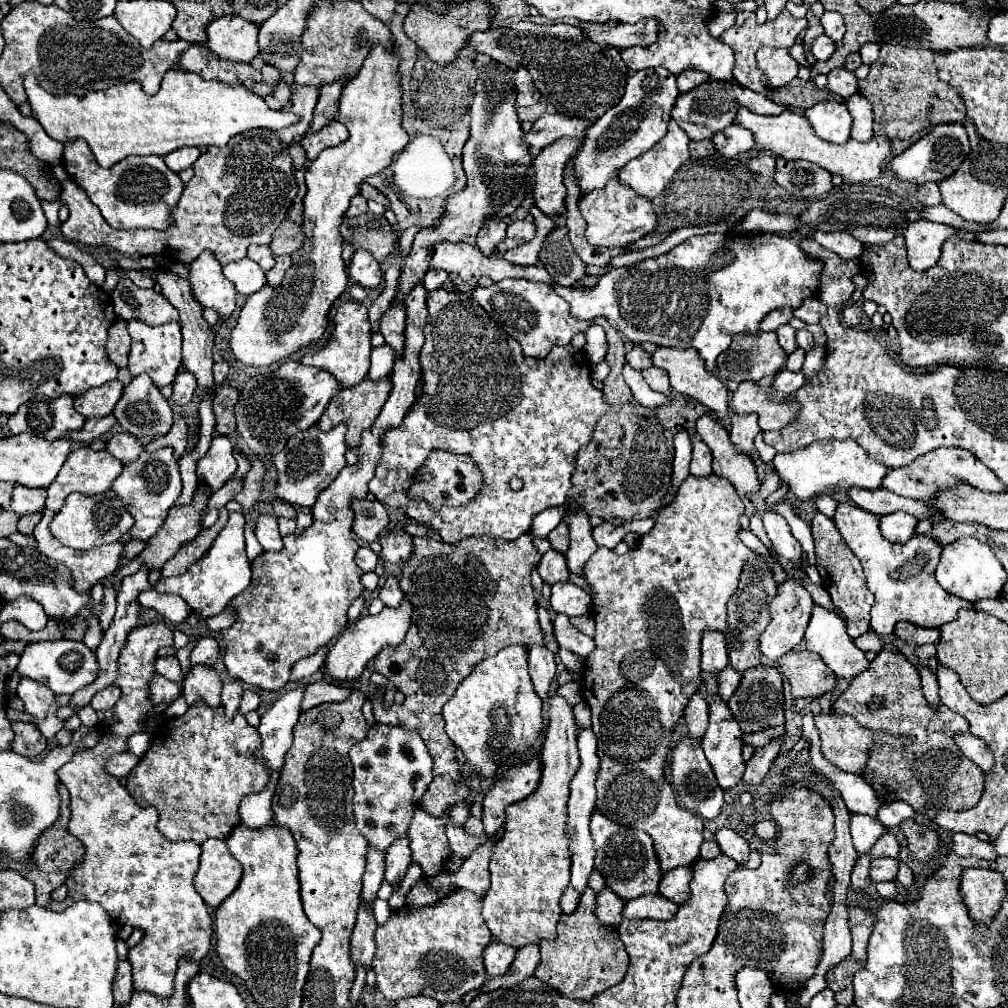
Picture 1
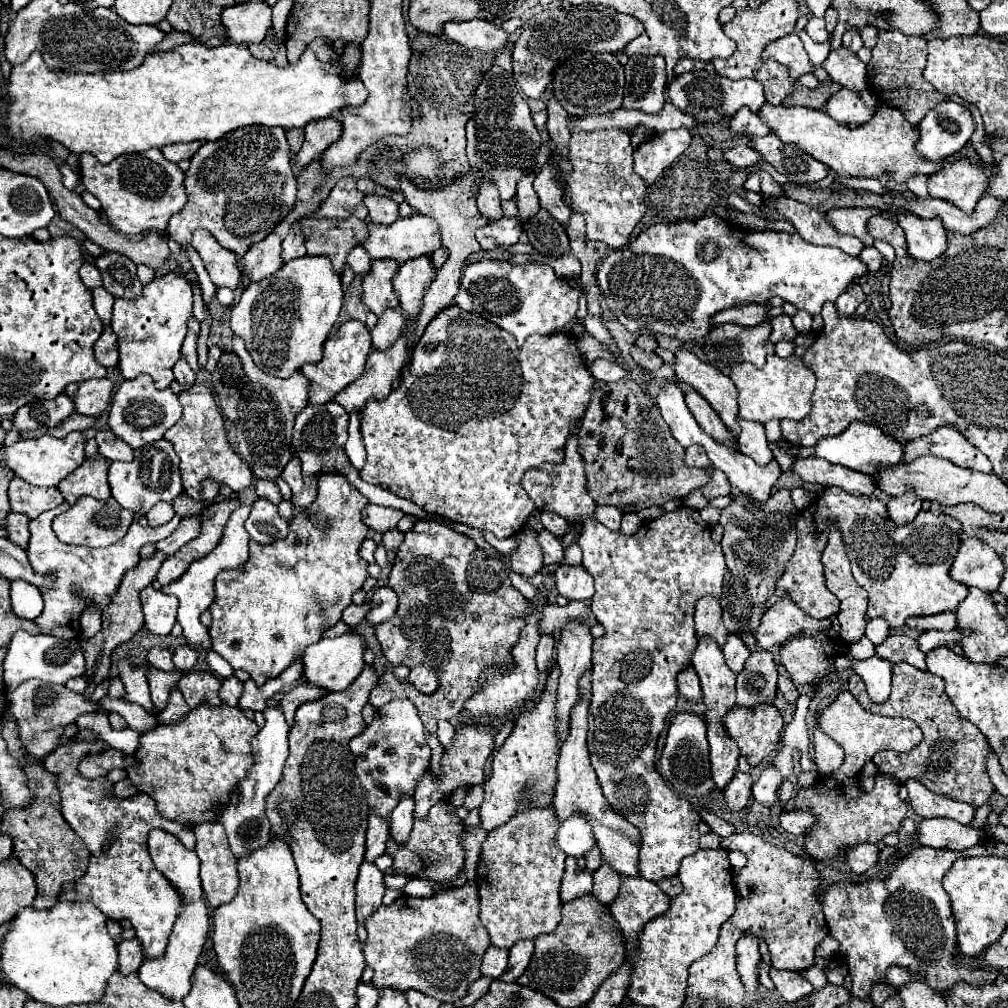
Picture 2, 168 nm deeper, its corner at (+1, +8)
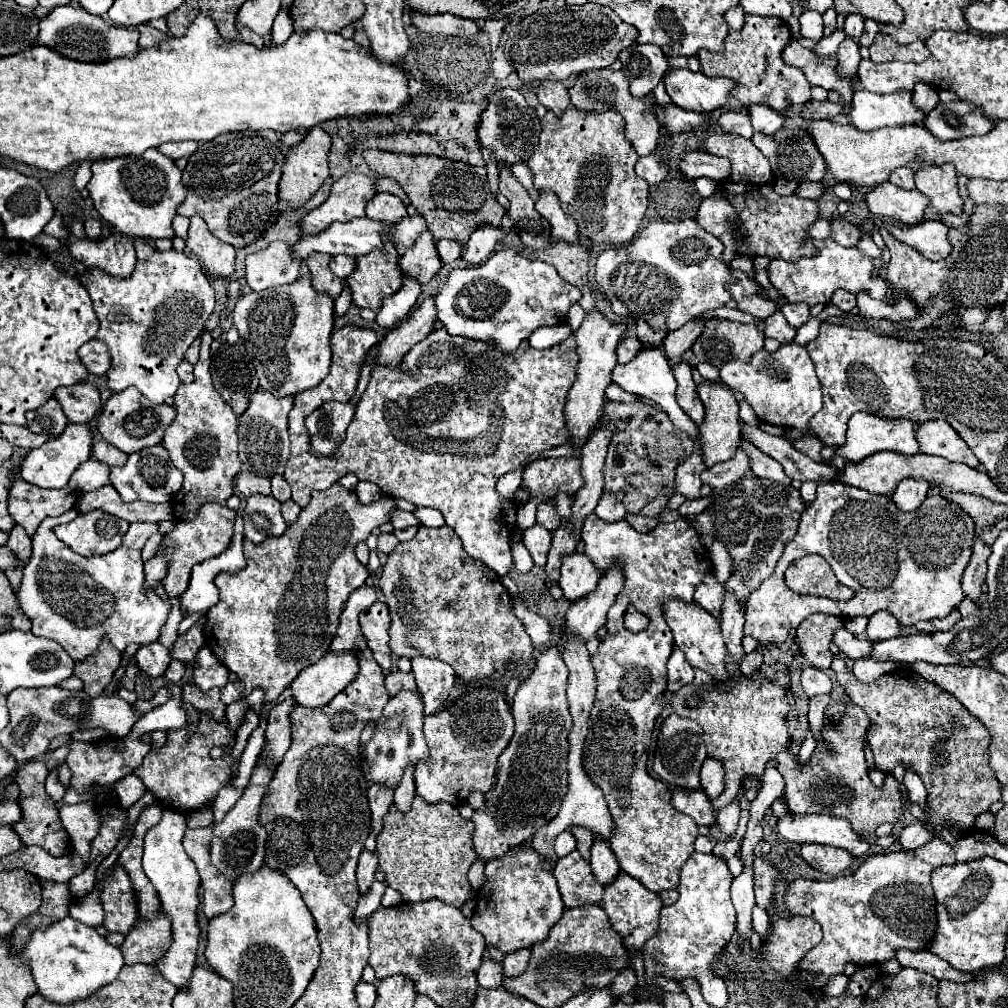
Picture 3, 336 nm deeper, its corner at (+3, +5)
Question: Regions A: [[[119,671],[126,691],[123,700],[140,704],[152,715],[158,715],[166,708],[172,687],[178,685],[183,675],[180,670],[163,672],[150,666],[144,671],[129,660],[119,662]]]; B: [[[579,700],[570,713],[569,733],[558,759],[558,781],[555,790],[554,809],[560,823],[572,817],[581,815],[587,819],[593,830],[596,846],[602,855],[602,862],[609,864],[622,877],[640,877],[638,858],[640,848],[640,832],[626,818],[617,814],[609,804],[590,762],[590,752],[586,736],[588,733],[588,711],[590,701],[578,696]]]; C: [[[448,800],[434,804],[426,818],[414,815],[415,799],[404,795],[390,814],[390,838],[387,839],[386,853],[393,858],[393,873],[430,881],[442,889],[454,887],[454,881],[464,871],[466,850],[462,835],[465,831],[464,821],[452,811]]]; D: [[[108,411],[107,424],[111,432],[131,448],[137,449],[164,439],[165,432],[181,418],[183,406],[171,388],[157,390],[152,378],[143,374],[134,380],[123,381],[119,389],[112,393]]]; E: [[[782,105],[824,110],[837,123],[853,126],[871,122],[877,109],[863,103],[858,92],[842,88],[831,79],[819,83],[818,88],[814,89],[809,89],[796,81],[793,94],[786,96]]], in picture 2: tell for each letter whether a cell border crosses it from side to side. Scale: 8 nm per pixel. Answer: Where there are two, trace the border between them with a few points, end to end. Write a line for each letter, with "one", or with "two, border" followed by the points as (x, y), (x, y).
A: two, border (146, 671), (145, 676), (149, 684), (152, 712)
B: one
C: two, border (414, 815), (410, 833), (404, 842), (397, 842), (390, 837)
D: one
E: two, border (842, 88), (825, 103), (824, 109)

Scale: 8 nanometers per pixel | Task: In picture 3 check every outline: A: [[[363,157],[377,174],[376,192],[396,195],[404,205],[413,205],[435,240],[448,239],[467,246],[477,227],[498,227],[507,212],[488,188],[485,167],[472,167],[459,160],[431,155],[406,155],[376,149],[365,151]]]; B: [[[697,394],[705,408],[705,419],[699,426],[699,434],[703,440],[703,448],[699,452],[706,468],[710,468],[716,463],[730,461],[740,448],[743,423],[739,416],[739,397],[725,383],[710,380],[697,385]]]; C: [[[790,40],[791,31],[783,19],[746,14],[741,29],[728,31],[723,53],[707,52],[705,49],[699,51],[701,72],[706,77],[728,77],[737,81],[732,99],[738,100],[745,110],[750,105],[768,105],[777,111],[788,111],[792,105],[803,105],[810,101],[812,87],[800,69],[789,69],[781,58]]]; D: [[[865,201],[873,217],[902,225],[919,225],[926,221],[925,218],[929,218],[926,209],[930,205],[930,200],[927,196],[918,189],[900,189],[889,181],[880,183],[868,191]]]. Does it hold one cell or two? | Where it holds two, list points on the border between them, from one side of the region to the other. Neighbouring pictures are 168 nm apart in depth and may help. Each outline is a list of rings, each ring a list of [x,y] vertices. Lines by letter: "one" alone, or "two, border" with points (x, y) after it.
A: two, border (377, 178), (390, 177), (393, 179), (407, 196), (410, 203)
B: one
C: one
D: one

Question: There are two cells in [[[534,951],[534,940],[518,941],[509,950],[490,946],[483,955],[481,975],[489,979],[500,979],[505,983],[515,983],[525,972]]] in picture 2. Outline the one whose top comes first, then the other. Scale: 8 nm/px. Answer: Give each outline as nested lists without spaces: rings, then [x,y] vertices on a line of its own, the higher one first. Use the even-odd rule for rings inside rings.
[[[523,939],[508,950],[508,965],[500,980],[515,983],[525,972],[534,951],[534,940]]]
[[[490,946],[483,955],[480,971],[481,975],[489,979],[500,979],[508,965],[508,950]]]

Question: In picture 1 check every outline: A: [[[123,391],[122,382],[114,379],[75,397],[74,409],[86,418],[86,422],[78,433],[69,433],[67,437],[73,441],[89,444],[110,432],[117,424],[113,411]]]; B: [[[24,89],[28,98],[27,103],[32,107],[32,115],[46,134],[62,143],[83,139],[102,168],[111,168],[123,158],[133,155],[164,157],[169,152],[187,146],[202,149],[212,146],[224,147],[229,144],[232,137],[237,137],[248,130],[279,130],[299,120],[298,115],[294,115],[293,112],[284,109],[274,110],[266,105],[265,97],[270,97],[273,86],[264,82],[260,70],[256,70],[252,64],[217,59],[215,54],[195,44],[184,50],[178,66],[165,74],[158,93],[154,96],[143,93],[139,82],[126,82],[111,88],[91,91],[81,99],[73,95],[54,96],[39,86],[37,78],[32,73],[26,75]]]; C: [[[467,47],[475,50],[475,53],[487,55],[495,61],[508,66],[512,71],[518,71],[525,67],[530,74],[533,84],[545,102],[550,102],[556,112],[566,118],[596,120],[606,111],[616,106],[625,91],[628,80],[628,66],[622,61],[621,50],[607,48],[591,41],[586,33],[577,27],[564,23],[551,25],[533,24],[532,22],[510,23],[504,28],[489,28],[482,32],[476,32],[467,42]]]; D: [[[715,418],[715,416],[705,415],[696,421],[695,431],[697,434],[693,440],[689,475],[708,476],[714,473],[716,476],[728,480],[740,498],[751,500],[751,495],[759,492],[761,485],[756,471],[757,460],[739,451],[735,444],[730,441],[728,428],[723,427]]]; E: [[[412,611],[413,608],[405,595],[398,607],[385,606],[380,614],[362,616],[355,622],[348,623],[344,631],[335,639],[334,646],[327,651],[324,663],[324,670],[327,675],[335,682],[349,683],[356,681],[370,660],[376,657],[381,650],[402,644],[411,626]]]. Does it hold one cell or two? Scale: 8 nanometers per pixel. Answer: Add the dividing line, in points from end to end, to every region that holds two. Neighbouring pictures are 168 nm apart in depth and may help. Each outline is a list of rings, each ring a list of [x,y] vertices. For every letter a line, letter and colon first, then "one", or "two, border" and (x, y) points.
A: two, border (113, 413), (99, 417), (86, 419)
B: two, border (177, 66), (194, 71), (206, 80), (219, 80), (230, 86), (242, 85), (264, 98)
C: one
D: two, border (696, 438), (700, 438), (711, 452), (713, 472)
E: one

